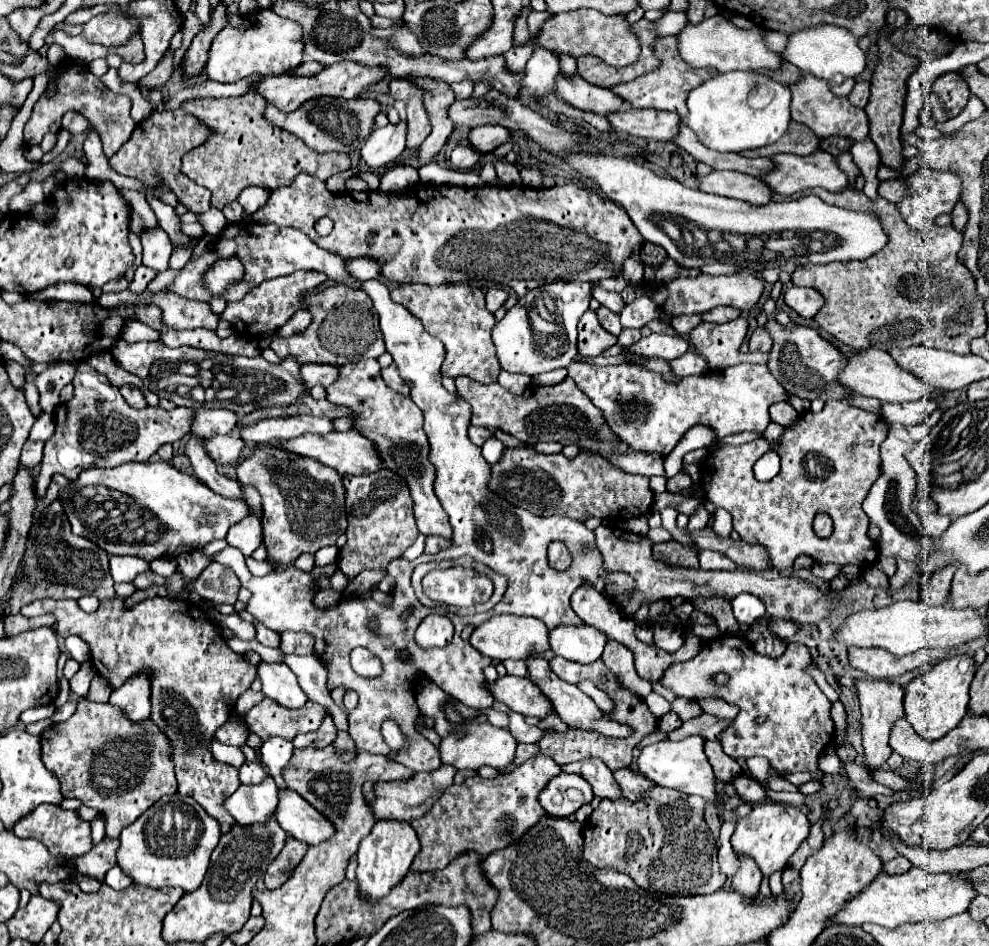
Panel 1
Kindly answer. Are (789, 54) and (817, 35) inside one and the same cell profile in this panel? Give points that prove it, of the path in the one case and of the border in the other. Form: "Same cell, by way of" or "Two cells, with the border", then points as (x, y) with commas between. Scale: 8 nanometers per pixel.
Same cell, by way of (803, 43)

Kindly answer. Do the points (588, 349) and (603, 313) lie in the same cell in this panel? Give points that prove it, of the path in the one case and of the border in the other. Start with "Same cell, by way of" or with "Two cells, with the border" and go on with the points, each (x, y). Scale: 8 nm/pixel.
Two cells, with the border (595, 311), (598, 320), (602, 325), (602, 328), (605, 328), (608, 332), (610, 332), (610, 334), (613, 334), (617, 337)

